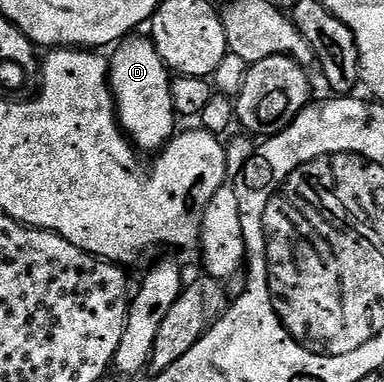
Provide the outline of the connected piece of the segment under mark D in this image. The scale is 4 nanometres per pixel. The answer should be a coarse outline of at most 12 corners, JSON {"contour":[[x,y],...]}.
{"contour":[[150,37],[110,55],[120,127],[158,152],[177,130],[172,75]]}

